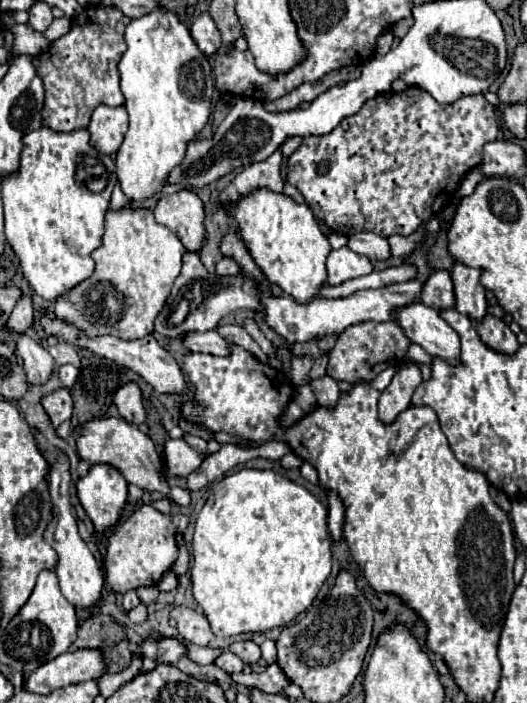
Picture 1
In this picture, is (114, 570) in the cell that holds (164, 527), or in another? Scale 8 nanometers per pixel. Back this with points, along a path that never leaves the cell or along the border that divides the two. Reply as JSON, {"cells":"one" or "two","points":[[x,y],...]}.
{"cells":"one","points":[[144,533]]}

